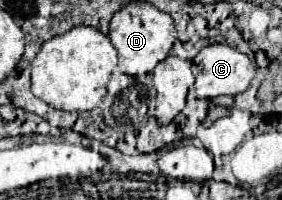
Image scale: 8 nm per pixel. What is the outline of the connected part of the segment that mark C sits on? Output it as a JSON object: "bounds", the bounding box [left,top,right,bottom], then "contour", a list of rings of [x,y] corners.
{"bounds":[192,43,256,99],"contour":[[[214,43],[198,51],[198,55],[192,59],[192,71],[196,77],[194,91],[198,99],[212,99],[220,95],[238,95],[248,89],[250,81],[256,77],[256,65],[244,55],[238,53],[236,49],[224,45],[224,43]]]}

